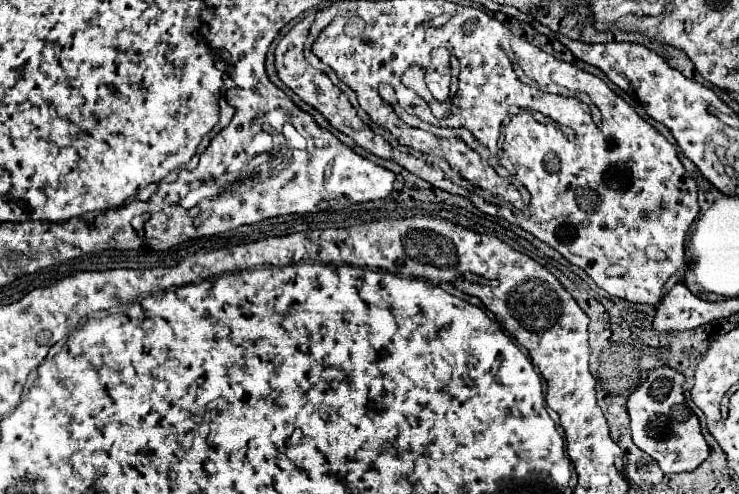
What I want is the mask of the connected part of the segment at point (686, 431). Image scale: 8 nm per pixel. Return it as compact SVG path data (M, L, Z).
M663 365L659 369L653 369L647 381L641 383L627 401L633 443L641 451L651 455L659 463L663 473L695 471L709 457L709 445L701 435L699 419L685 405L681 389L683 381L685 377L679 371Z

